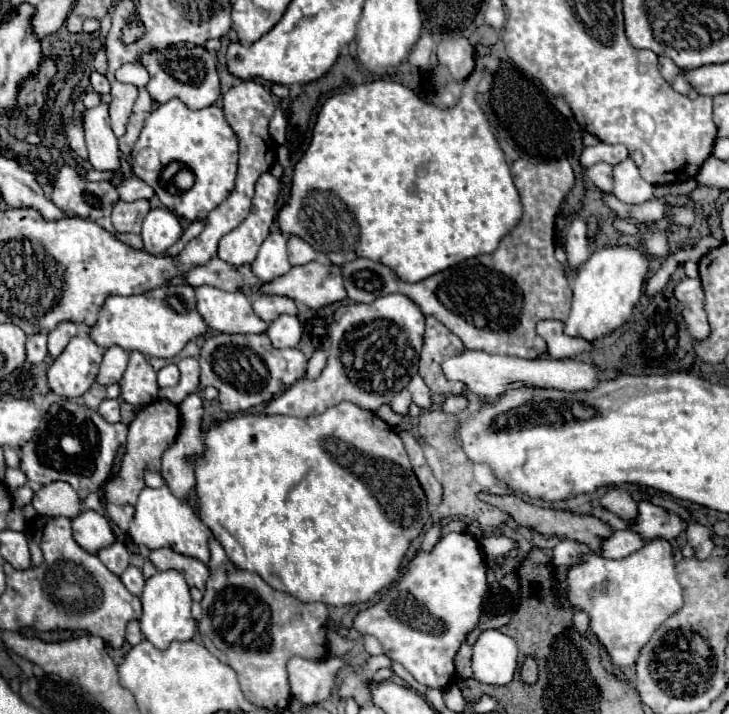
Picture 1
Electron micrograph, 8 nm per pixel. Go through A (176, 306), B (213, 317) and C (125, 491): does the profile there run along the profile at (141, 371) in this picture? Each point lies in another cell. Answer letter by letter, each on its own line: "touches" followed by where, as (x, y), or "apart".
A: touches (140, 352)
B: apart
C: touches (149, 403)

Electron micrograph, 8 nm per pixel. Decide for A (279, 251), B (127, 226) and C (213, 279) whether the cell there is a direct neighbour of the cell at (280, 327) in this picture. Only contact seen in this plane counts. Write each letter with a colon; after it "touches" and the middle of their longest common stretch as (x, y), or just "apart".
A: apart
B: apart
C: apart

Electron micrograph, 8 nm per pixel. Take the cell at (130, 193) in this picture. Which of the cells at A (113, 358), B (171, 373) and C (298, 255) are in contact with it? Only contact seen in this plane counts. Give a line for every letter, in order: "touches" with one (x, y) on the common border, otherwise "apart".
A: apart
B: apart
C: apart

